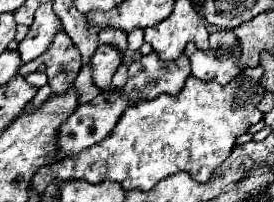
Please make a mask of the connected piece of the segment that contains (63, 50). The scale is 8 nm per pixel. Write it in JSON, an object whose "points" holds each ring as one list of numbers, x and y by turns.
{"points":[[65,31,55,35,51,47,43,55,33,59,31,63,21,65,19,73,25,77,25,75,37,71,41,65,45,67,45,75,49,77,51,91,57,95,67,93,67,89,73,85,73,81,81,69,81,55]]}

